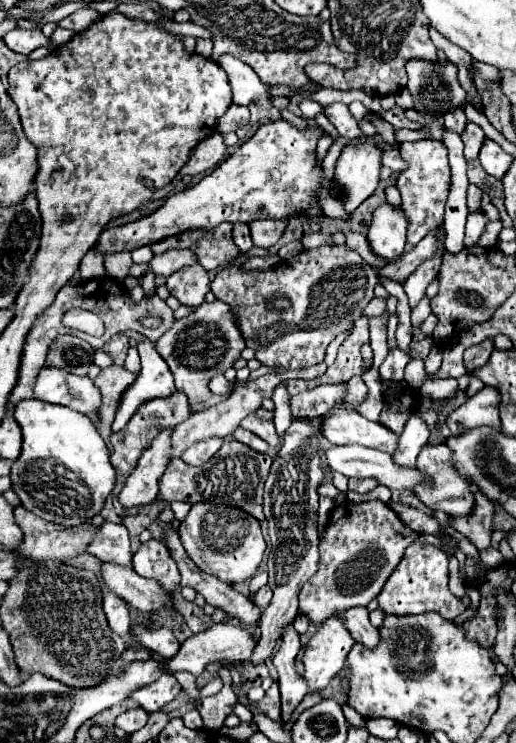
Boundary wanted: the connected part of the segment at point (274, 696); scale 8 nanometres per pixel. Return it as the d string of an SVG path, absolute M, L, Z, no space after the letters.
M274 681L272 687L266 691L266 695L254 703L266 717L278 721L280 719L280 691L278 691L278 683Z

